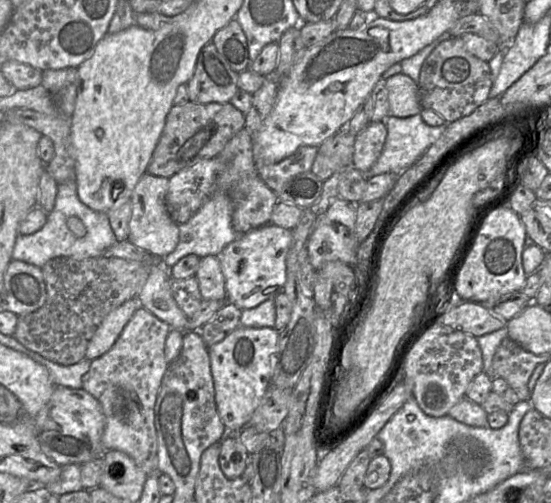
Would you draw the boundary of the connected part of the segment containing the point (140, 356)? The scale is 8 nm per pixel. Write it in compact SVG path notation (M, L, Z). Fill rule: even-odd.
M144 307L134 313L122 333L104 355L91 361L89 371L82 377L82 389L99 401L105 416L102 436L104 450L118 450L130 456L148 476L158 473L157 433L155 428L155 402L168 362L165 357L165 341L171 327L159 320Z

